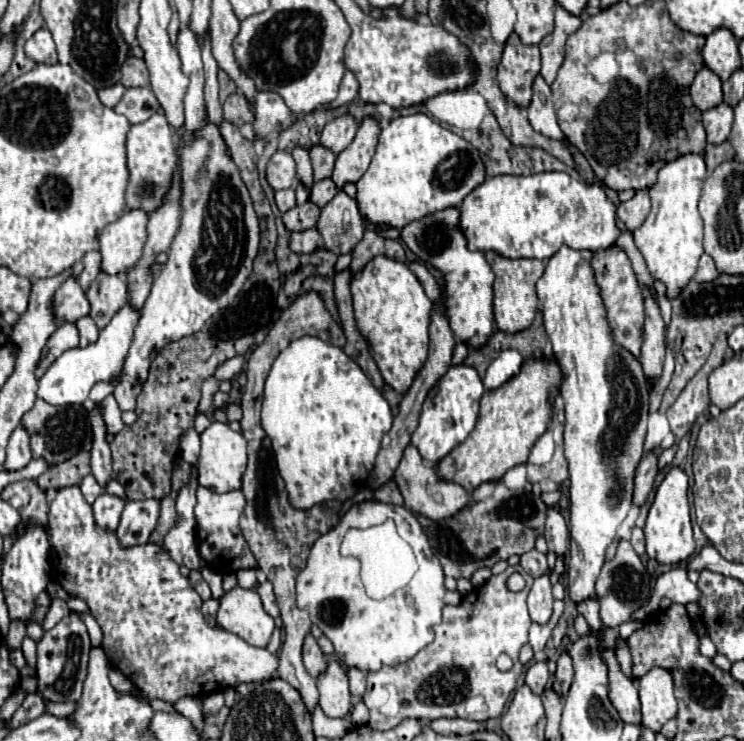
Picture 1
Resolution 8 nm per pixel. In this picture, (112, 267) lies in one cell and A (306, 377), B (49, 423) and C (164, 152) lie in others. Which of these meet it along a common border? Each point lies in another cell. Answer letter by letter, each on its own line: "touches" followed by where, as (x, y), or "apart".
A: apart
B: apart
C: touches (138, 209)

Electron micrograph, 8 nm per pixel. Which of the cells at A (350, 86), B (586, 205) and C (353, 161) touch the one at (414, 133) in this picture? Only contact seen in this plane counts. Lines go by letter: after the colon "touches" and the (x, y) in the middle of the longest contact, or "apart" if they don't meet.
A: apart
B: touches (471, 191)
C: touches (371, 158)

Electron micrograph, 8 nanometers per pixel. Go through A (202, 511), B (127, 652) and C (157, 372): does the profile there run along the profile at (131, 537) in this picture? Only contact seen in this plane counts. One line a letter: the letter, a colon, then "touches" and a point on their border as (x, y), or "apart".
A: apart
B: touches (128, 545)
C: touches (145, 498)

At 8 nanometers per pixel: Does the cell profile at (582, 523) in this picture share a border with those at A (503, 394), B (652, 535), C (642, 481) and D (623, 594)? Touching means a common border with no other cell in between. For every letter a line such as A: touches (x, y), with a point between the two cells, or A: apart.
A: touches (560, 372)
B: apart
C: touches (633, 478)
D: touches (597, 578)

